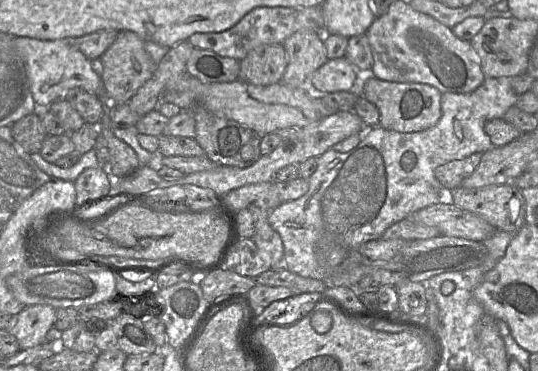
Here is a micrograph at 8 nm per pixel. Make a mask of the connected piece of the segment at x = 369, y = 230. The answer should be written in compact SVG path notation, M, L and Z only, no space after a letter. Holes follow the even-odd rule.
M512 77L485 78L483 83L472 92L464 94L450 92L442 93L441 118L434 126L426 130L411 133L401 133L384 129L381 126L367 128L367 130L362 133L362 140L360 143L352 150L348 152L340 152L331 148L321 156L317 157L317 169L308 179L309 189L306 194L296 200L282 202L278 207L272 211L269 211L267 220L271 227L280 235L284 246L283 267L285 267L290 272L298 274L302 277L326 281L326 277L330 276L334 270L346 259L346 254L349 250L357 249L360 245L368 241L381 239L381 236L385 230L391 227L393 224L405 219L418 210L433 204L437 204L443 199L449 198L449 192L451 190L444 188L440 184L438 179L435 177L435 169L438 166L446 164L450 161L464 159L474 153L479 152L483 154L493 147L490 137L484 131L484 124L491 119L503 119L506 111L511 106L515 105L516 97L518 95L512 89L511 80ZM406 152L412 152L416 155L416 164L410 171L405 171L401 166L402 157Z

